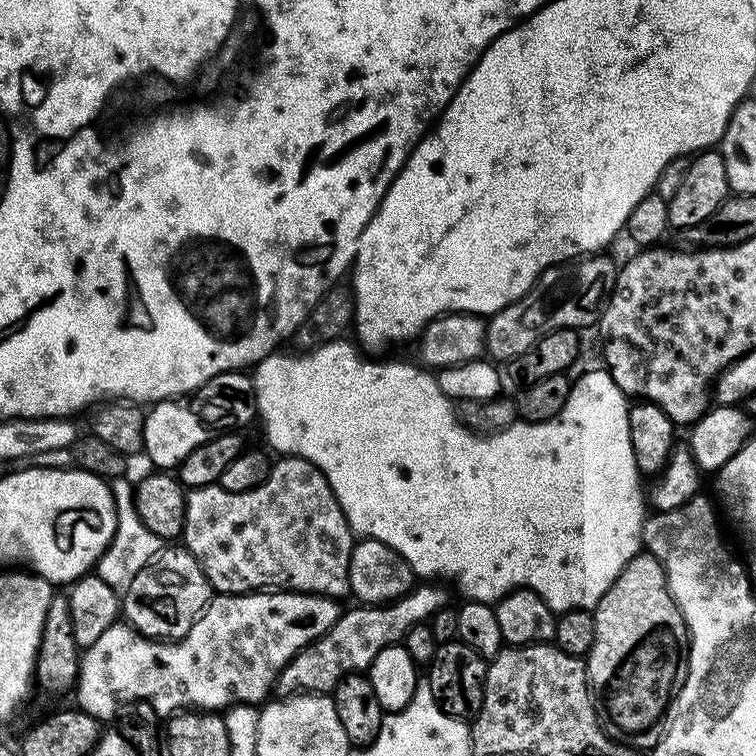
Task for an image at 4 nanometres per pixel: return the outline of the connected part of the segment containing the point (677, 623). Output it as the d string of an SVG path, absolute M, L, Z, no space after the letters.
M638 554L630 563L618 574L616 581L606 590L606 594L597 602L594 609L594 646L586 657L586 675L588 686L592 689L592 698L596 701L596 707L601 717L606 718L620 732L625 732L628 736L636 736L639 732L652 732L661 727L662 721L667 717L668 710L672 706L672 699L680 693L680 688L684 684L684 675L688 673L688 627L684 624L684 619L680 613L680 607L674 602L674 598L668 589L668 582L664 574L664 567L647 554Z

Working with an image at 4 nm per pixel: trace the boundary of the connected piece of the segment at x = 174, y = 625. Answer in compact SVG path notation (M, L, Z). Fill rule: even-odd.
M168 546L159 552L146 567L134 575L134 580L128 589L122 594L122 616L127 623L132 625L144 636L152 640L180 640L192 629L199 616L204 615L204 609L208 607L209 600L214 595L212 583L206 578L202 566L183 546Z

